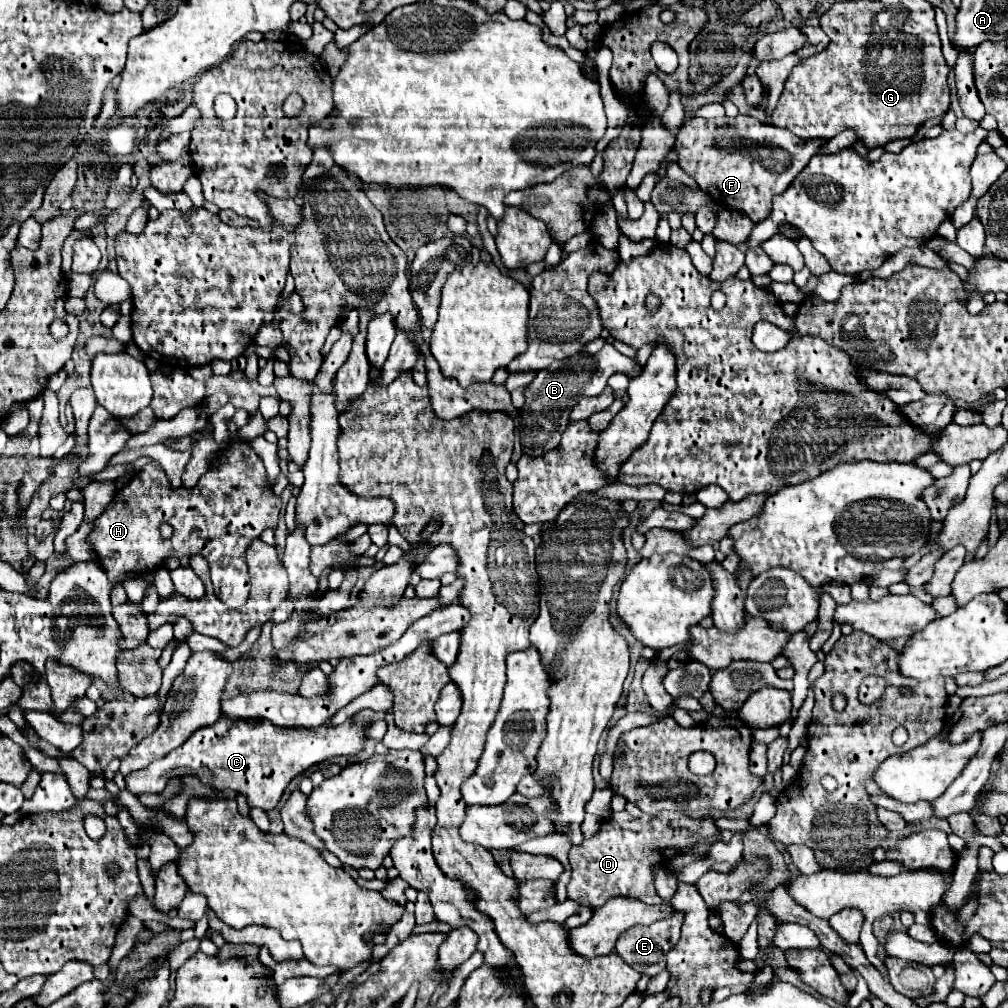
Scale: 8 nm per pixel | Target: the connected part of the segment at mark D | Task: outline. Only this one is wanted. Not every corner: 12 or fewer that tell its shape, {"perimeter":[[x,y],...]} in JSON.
{"perimeter":[[712,817],[602,821],[570,849],[568,899],[662,899],[654,871],[716,841]]}

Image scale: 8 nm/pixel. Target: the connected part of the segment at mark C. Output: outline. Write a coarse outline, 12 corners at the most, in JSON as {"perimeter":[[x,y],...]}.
{"perimeter":[[220,717],[146,769],[130,793],[176,775],[272,811],[288,783],[358,755],[372,719],[276,727]]}

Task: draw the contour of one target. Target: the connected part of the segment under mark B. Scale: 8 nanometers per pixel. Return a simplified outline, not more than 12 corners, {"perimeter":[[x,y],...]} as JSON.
{"perimeter":[[612,345],[554,361],[526,387],[522,453],[560,443],[568,407],[642,367]]}

